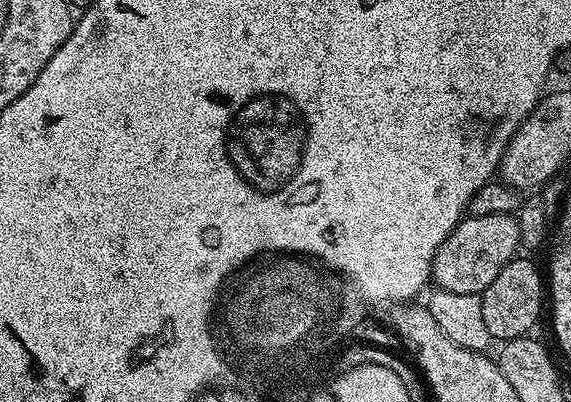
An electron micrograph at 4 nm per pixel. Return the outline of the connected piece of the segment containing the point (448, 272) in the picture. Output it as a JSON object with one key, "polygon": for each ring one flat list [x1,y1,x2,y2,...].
{"polygon":[[505,213,486,214,485,217,468,215,441,242,431,263,431,280,442,291,453,294,480,295,501,274,509,261,516,259,521,245,519,224,514,215]]}

